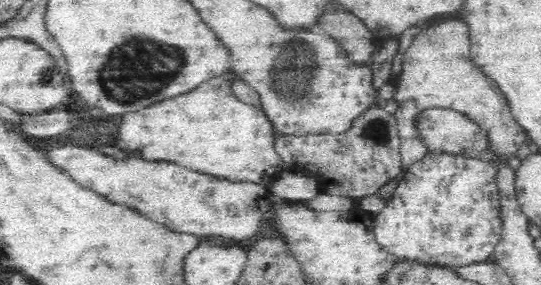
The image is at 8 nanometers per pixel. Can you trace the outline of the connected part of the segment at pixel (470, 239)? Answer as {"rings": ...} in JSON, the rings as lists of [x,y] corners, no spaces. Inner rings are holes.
{"rings":[[[431,151],[426,154],[405,171],[391,199],[386,201],[386,207],[370,217],[376,241],[396,259],[414,259],[453,269],[491,260],[503,230],[496,177],[498,167],[504,161],[503,157],[498,160],[482,160],[461,153]]]}

